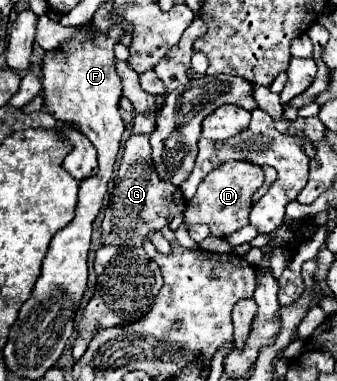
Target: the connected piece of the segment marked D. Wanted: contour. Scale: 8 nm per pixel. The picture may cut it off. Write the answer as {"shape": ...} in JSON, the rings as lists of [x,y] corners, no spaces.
{"shape":[[[230,160],[212,170],[200,184],[196,196],[190,200],[190,206],[186,208],[184,222],[186,224],[208,224],[212,236],[226,238],[232,232],[244,228],[250,224],[250,208],[252,208],[252,196],[254,192],[264,184],[264,172],[260,166],[252,162],[242,160]]]}

